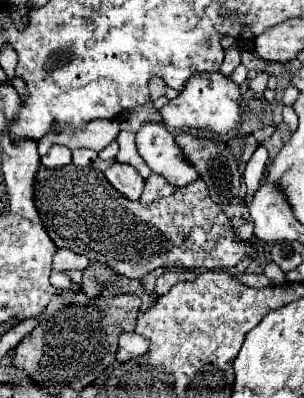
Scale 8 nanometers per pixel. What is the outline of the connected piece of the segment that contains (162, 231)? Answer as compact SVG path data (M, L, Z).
M66 165L62 169L44 169L40 167L34 185L34 199L38 213L44 221L44 227L50 239L60 249L70 249L74 253L86 255L90 261L100 261L110 265L116 273L128 279L144 279L148 273L156 269L172 269L172 267L234 267L244 257L254 257L256 249L242 241L236 241L234 231L228 229L228 217L220 211L220 207L210 199L208 187L202 179L180 187L174 195L160 199L152 205L142 205L138 201L130 201L120 195L102 175L102 171L94 167L76 167Z

